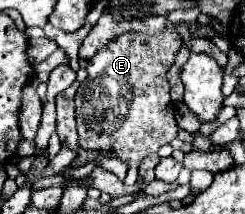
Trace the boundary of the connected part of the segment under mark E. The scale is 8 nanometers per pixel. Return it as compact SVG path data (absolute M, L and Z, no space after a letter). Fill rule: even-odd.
M128 31L86 61L88 79L80 83L74 97L80 147L90 151L106 151L112 153L112 157L124 161L128 165L128 185L136 183L140 161L148 155L154 155L162 145L168 145L178 133L178 125L174 119L174 105L170 99L170 83L166 79L166 71L172 65L176 51L178 45L170 37L164 35L152 37L146 33Z

